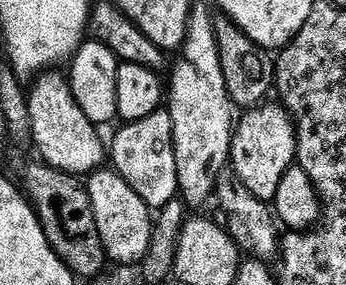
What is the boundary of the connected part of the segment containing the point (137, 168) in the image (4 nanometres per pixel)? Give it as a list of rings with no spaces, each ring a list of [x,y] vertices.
[[[159,109],[134,123],[125,123],[111,143],[111,163],[150,209],[165,207],[178,194],[176,153],[173,150],[172,121],[168,110]]]

